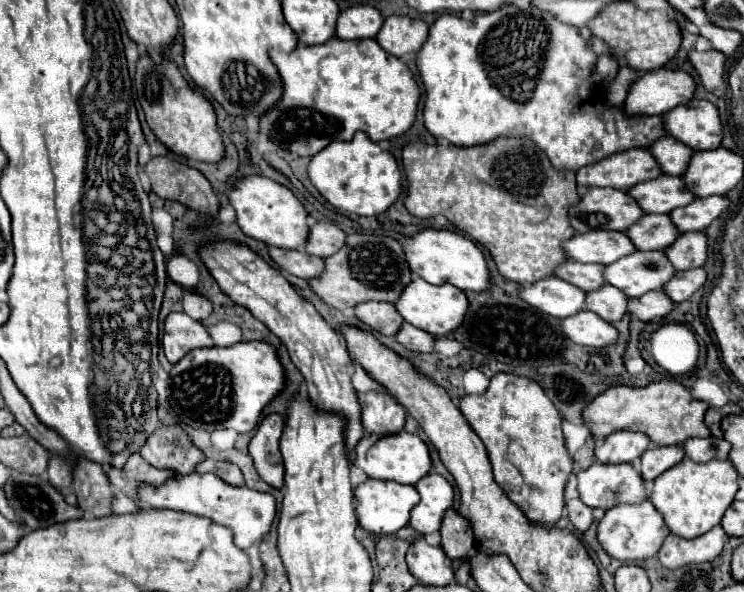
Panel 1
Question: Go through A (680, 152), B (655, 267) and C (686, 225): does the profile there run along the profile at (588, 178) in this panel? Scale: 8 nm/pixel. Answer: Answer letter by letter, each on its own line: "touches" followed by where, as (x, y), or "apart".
A: touches (657, 160)
B: apart
C: apart

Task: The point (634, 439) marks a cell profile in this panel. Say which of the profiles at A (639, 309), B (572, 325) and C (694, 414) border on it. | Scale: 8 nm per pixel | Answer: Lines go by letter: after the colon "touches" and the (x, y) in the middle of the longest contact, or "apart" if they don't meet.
A: apart
B: apart
C: touches (627, 430)

